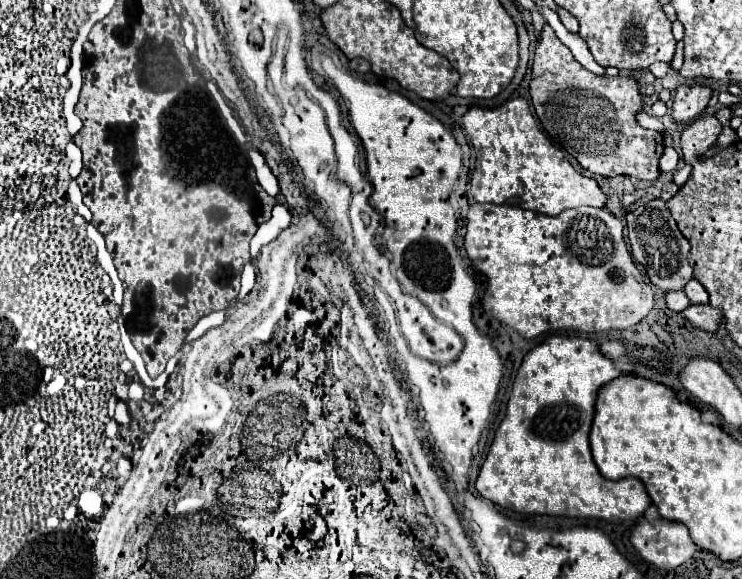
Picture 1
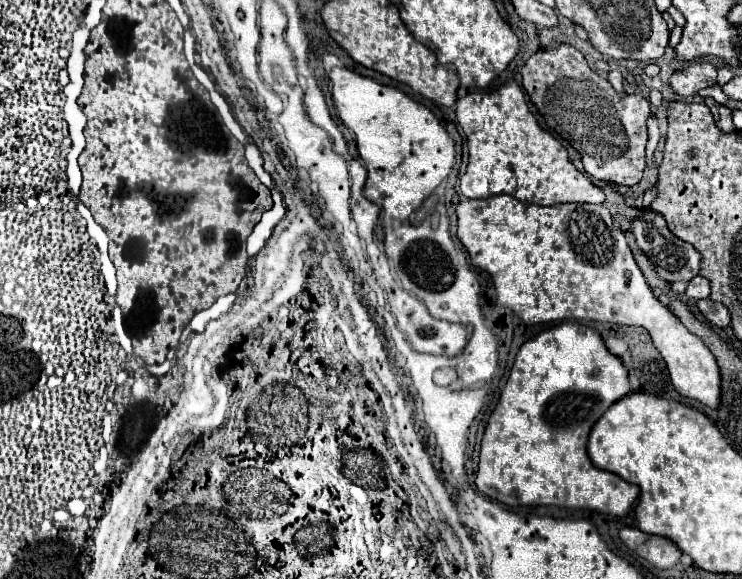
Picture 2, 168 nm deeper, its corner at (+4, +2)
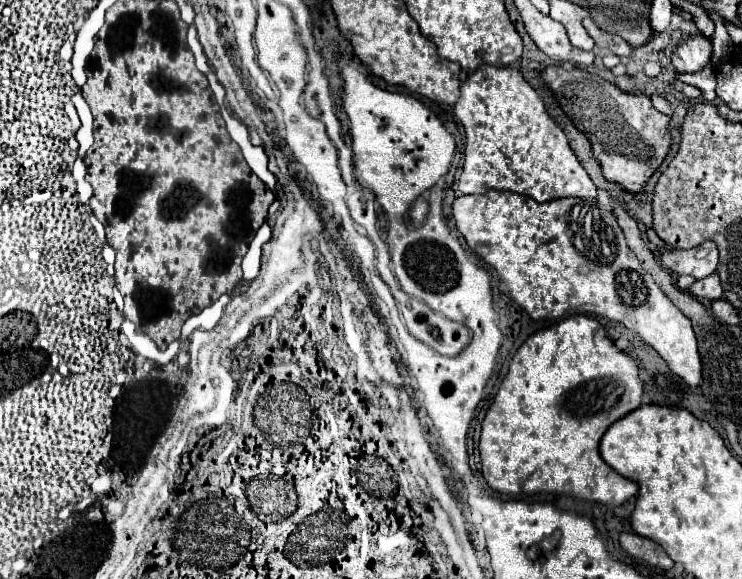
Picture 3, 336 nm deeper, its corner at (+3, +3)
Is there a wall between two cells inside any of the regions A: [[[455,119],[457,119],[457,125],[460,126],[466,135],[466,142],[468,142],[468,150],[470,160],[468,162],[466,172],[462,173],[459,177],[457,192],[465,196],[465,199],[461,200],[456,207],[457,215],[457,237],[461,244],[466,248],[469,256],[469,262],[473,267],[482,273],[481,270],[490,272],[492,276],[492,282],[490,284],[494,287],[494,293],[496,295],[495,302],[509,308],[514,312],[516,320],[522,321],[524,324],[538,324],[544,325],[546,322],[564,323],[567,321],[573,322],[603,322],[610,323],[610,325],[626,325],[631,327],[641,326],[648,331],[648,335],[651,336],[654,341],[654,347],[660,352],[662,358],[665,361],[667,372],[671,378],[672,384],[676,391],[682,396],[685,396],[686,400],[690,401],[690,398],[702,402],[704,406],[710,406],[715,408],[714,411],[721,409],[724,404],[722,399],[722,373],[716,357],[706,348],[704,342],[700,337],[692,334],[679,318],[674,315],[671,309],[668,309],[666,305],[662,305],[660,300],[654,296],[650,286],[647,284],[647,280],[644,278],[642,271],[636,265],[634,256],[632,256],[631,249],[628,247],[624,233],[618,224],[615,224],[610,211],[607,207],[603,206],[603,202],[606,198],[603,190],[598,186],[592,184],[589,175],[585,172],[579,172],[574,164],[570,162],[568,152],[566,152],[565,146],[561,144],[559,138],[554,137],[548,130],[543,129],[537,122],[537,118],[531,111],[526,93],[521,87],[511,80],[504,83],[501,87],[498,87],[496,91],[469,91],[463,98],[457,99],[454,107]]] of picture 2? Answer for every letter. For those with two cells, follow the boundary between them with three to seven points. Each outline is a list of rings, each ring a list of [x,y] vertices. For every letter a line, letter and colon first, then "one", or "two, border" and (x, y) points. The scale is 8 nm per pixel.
A: two, border (465, 199), (507, 193), (521, 201), (537, 205), (561, 202), (589, 202), (602, 205)

